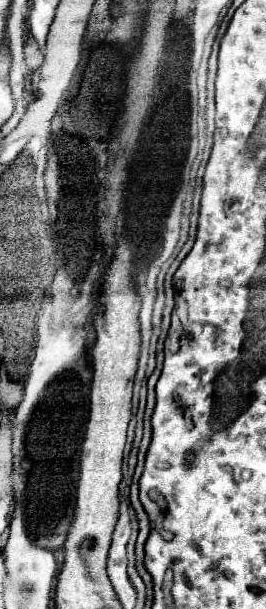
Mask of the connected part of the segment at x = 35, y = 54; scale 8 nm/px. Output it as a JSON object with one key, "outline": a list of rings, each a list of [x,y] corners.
{"outline":[[[28,38],[24,50],[26,50],[26,64],[28,64],[28,70],[30,70],[30,66],[32,66],[34,70],[38,70],[40,64],[44,62],[44,54],[42,54],[40,48],[36,46],[36,42],[32,42],[32,38]]]}

